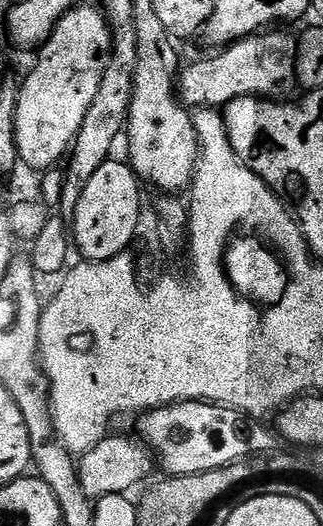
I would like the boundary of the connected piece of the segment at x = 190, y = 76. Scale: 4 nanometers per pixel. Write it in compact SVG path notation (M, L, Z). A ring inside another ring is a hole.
M267 29L262 33L246 35L243 39L229 43L226 47L211 53L208 59L199 59L182 68L177 75L177 94L188 108L198 109L200 107L213 107L222 109L227 104L241 97L266 97L272 101L282 100L291 90L296 90L297 76L295 64L297 62L297 39L293 34L286 35L283 29Z

